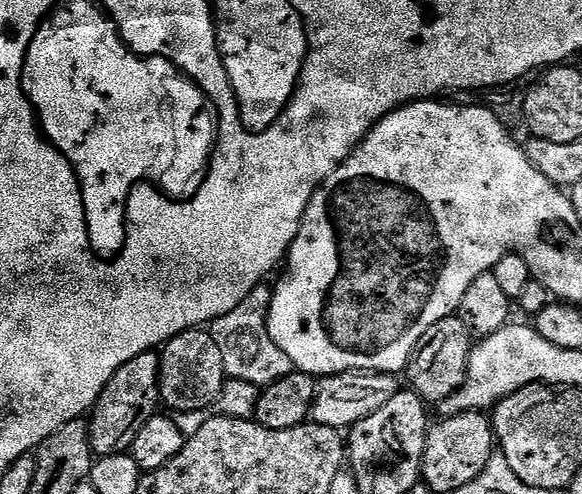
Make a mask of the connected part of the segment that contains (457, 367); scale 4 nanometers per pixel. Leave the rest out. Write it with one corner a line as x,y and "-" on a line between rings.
457,316
440,319
440,323
428,327
428,331
420,335
410,361
406,364
404,377
410,380
409,388
426,403
448,399
464,383
471,348
471,334
466,332

